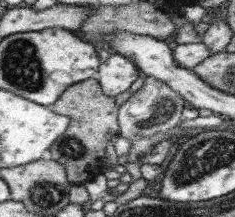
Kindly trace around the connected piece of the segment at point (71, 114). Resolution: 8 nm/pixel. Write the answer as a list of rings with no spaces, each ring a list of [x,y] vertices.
[[[95,78],[68,86],[59,98],[47,106],[52,112],[68,117],[68,126],[59,138],[52,142],[47,157],[62,165],[66,180],[82,184],[99,174],[103,166],[104,148],[112,136],[119,134],[118,105],[112,96],[106,96]]]

